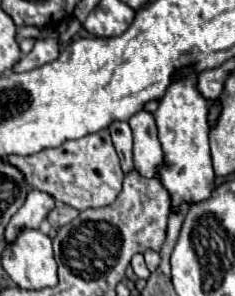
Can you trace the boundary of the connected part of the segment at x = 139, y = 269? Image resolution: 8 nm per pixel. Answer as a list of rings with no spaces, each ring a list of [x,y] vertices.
[[[134,255],[130,265],[132,265],[132,269],[134,269],[136,277],[140,277],[140,279],[148,279],[148,277],[150,277],[150,271],[148,271],[148,267],[146,267],[146,263],[144,263],[144,257],[142,257],[142,255]]]

